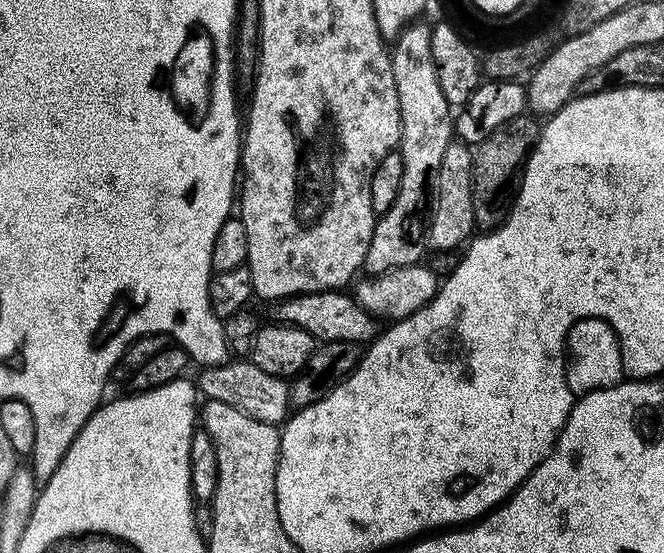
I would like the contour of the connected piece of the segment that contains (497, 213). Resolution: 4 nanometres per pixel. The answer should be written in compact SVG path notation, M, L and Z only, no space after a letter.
M525 114L506 122L490 138L475 145L472 153L472 201L476 228L491 230L504 223L504 217L512 211L516 202L518 181L523 173L528 157L540 138L541 125Z

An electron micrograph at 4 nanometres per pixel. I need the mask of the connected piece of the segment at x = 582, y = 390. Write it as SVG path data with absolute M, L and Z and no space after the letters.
M600 311L577 314L576 319L571 319L568 323L568 328L562 329L559 362L560 377L568 388L568 407L571 409L586 392L637 379L624 361L622 326L618 322L608 320L608 316Z

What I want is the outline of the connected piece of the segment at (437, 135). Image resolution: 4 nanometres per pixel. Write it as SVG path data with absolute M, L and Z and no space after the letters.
M413 22L400 31L390 48L394 82L398 86L398 110L402 118L402 134L398 149L402 158L402 187L394 206L379 213L370 250L366 250L363 271L377 276L386 270L421 263L428 247L428 221L437 195L436 181L442 170L442 154L454 140L454 108L446 102L442 86L438 86L438 70L432 53L432 30L426 23Z

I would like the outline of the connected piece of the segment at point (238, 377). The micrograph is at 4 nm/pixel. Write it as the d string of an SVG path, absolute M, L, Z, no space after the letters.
M232 358L227 364L203 369L199 374L198 392L201 397L226 402L226 406L234 406L234 410L242 410L242 414L258 418L258 422L277 426L285 423L290 412L290 384L287 379L262 370L248 358Z

